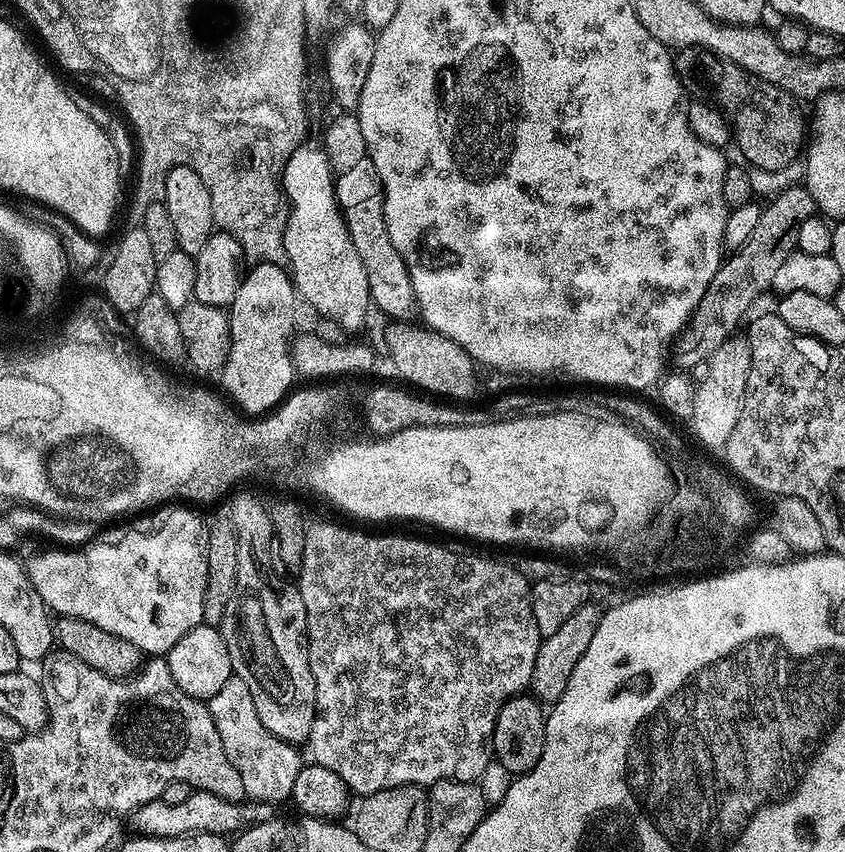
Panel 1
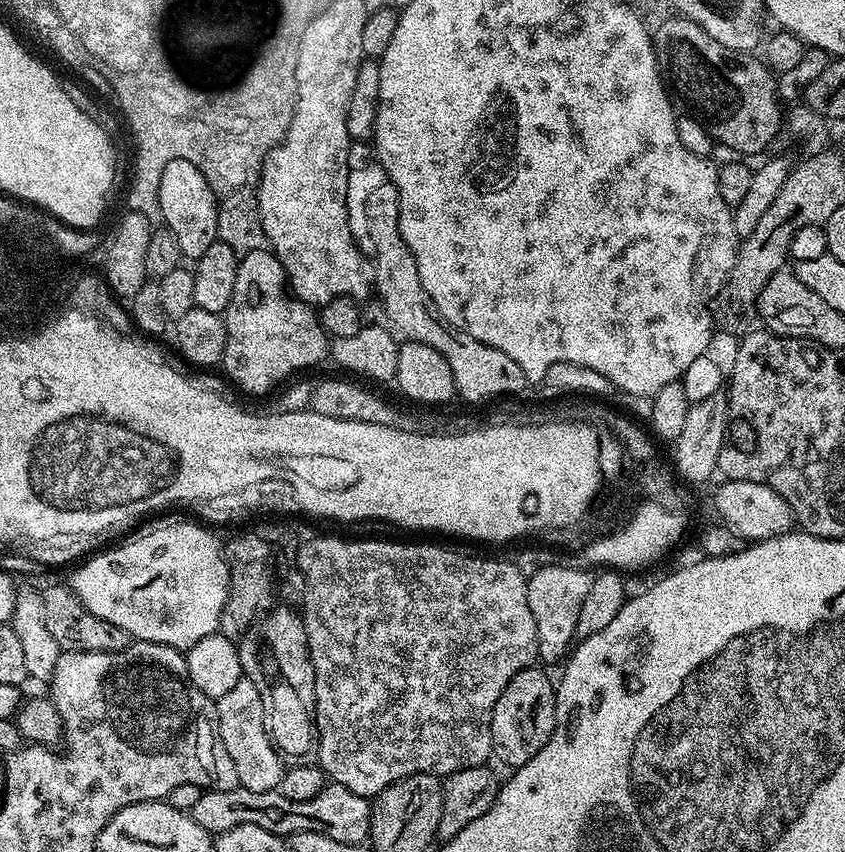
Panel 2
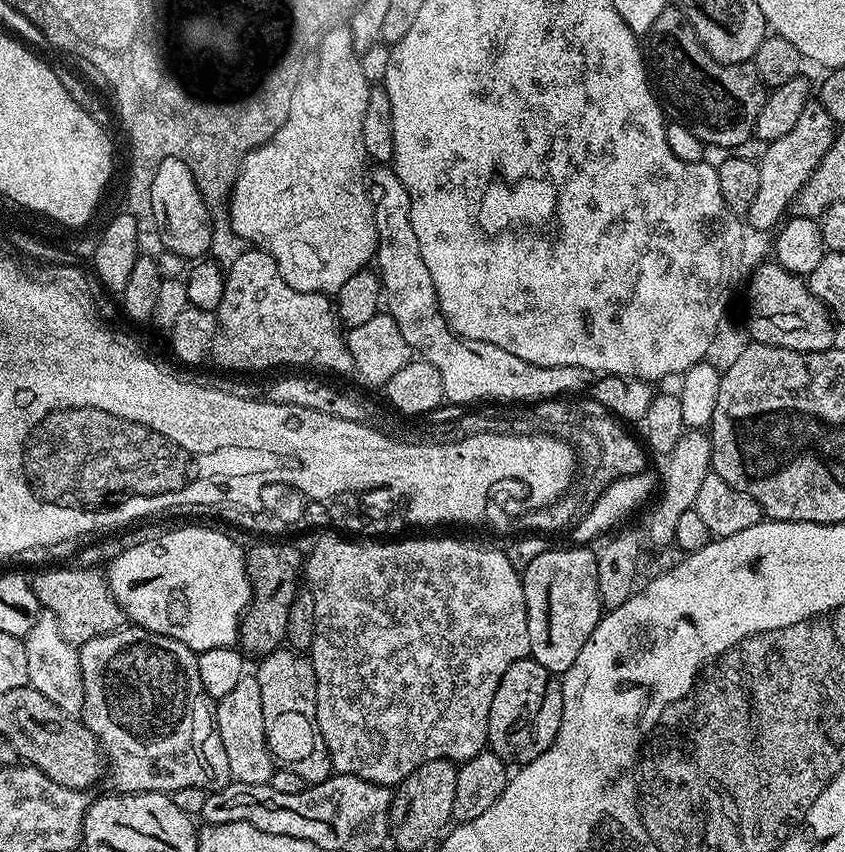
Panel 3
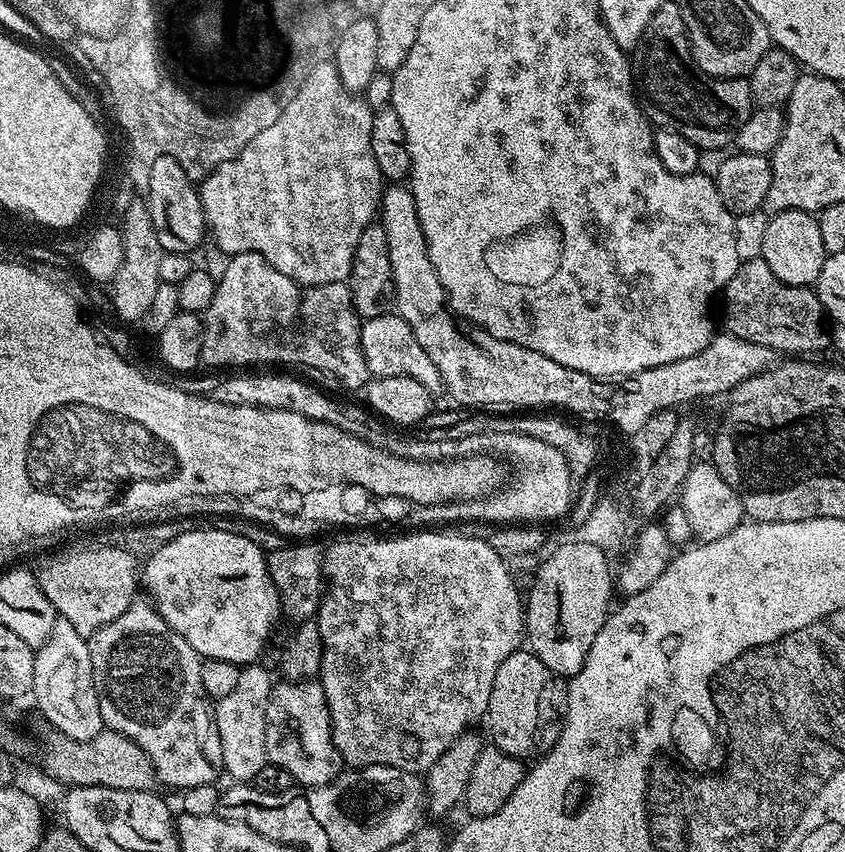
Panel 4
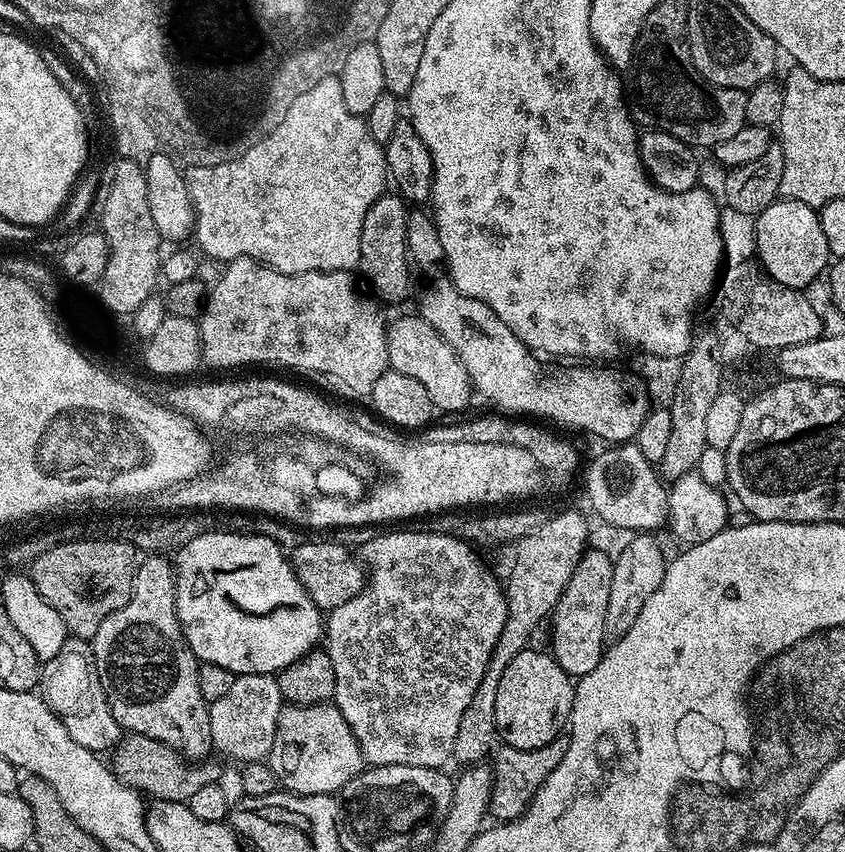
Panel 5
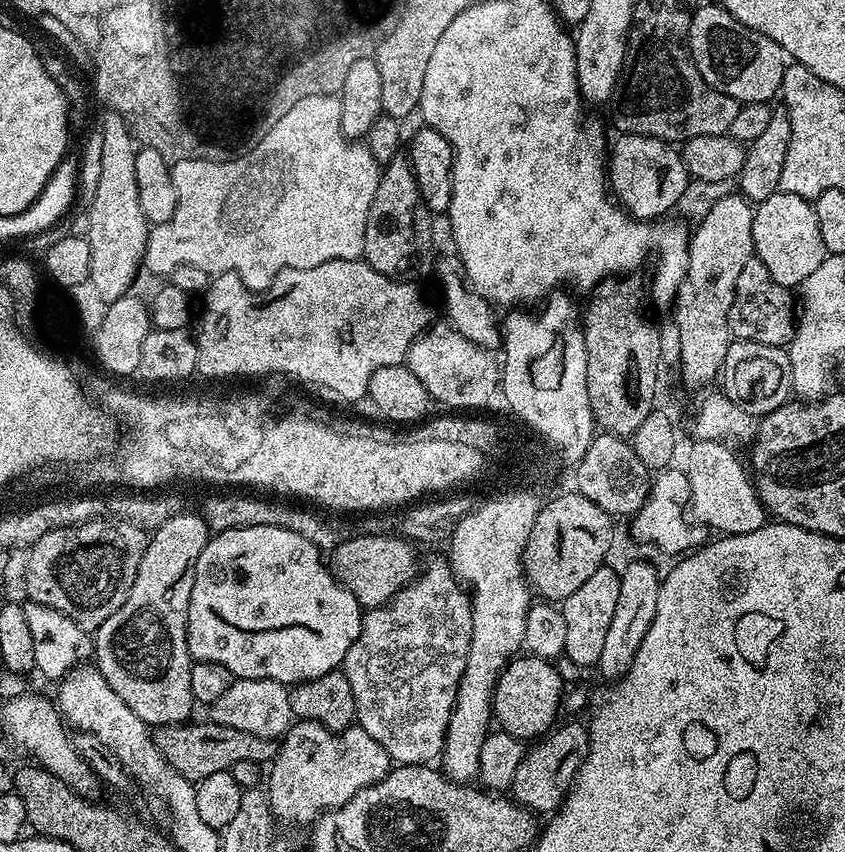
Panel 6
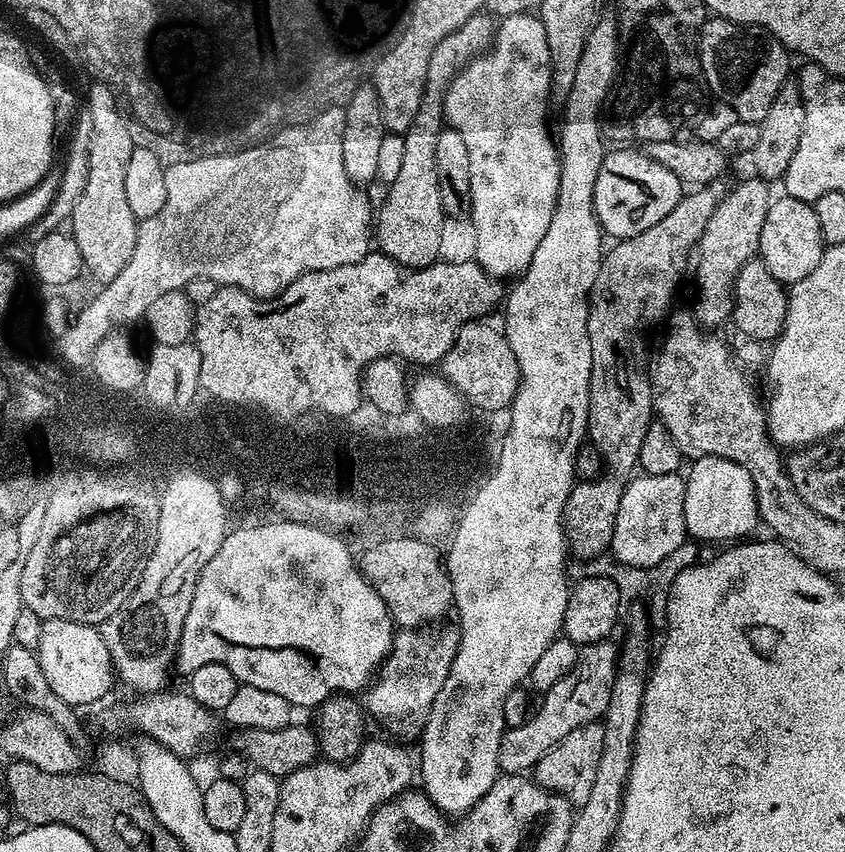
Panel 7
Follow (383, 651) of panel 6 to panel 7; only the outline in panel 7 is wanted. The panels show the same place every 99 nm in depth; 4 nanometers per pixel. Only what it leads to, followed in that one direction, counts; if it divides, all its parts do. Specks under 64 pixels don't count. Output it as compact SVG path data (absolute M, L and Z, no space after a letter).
M400 630L392 637L392 649L388 651L388 657L382 661L372 681L362 696L362 707L369 717L384 723L384 728L393 737L401 741L415 741L424 731L424 723L434 706L434 698L438 698L438 690L442 690L442 682L446 682L446 674L450 674L452 659L456 653L458 636L452 632L428 632L421 634L416 630Z

